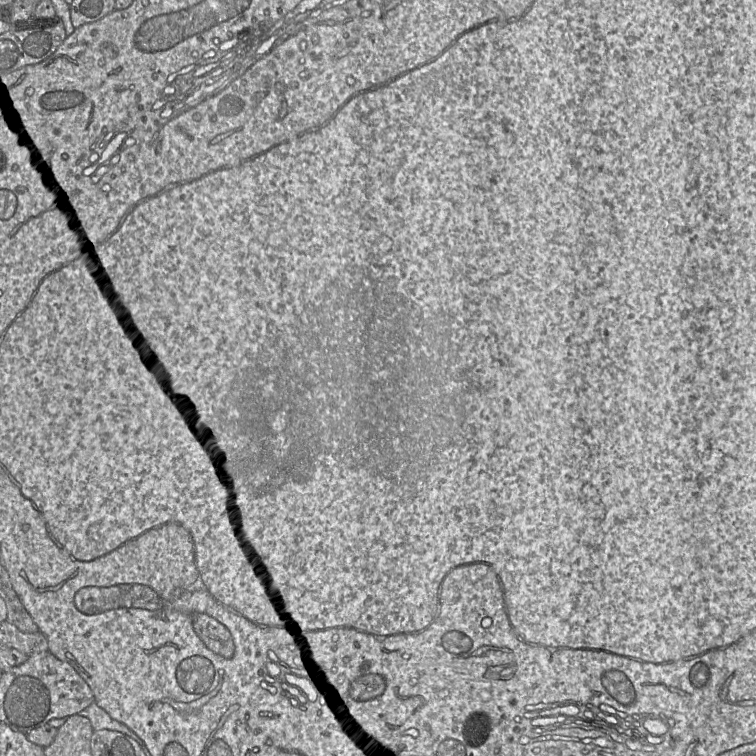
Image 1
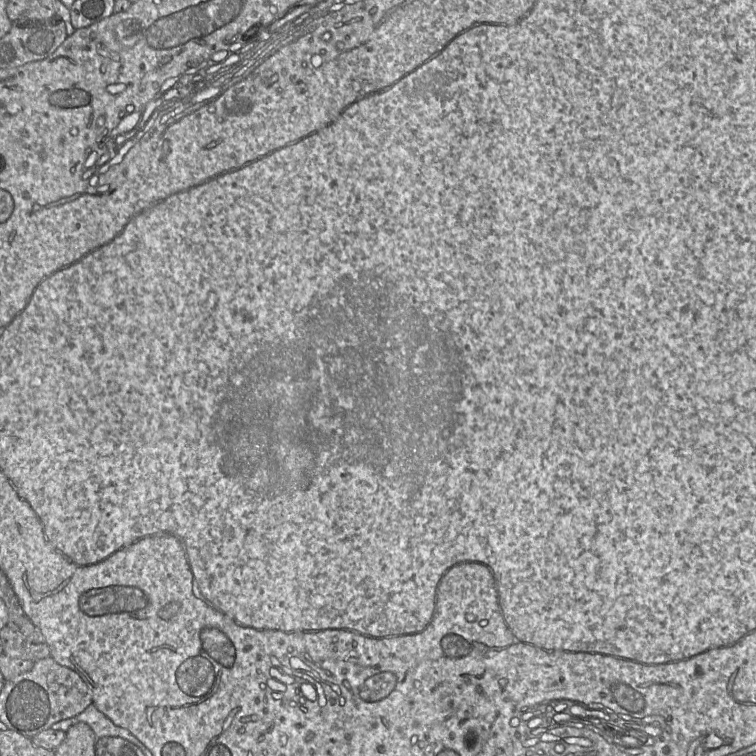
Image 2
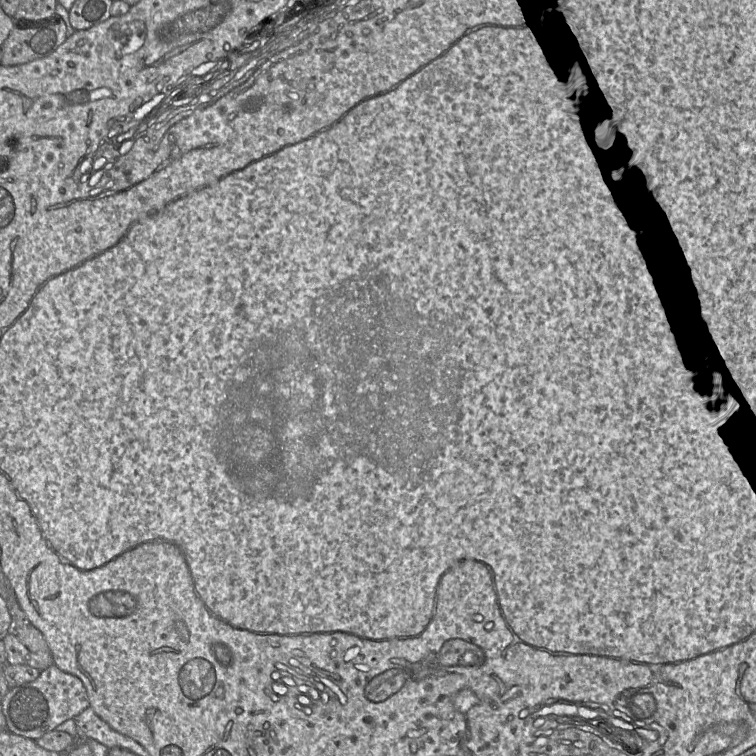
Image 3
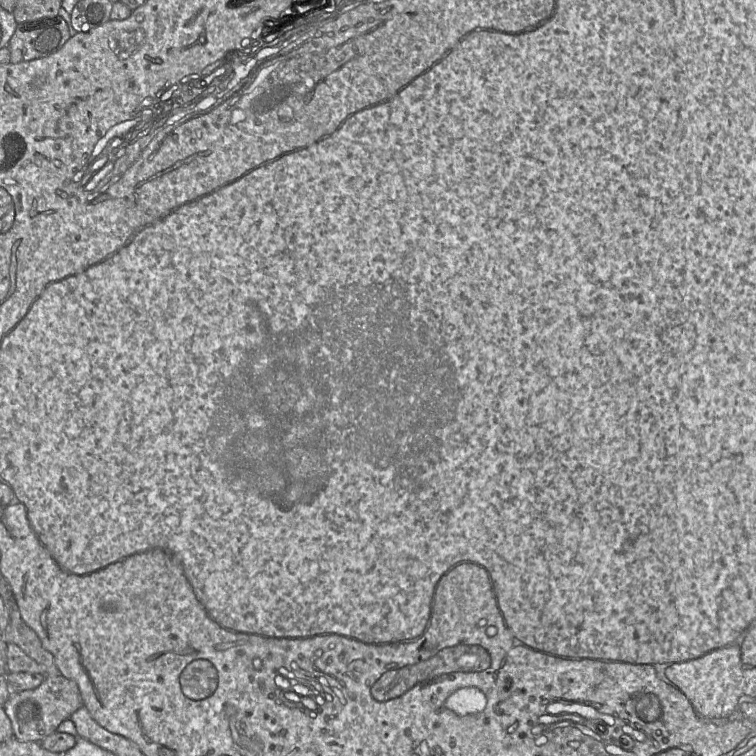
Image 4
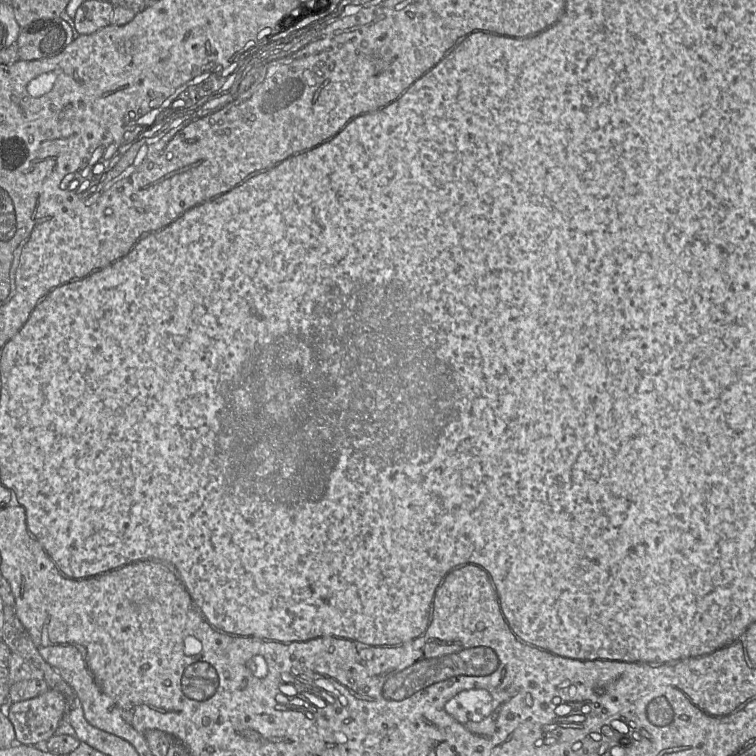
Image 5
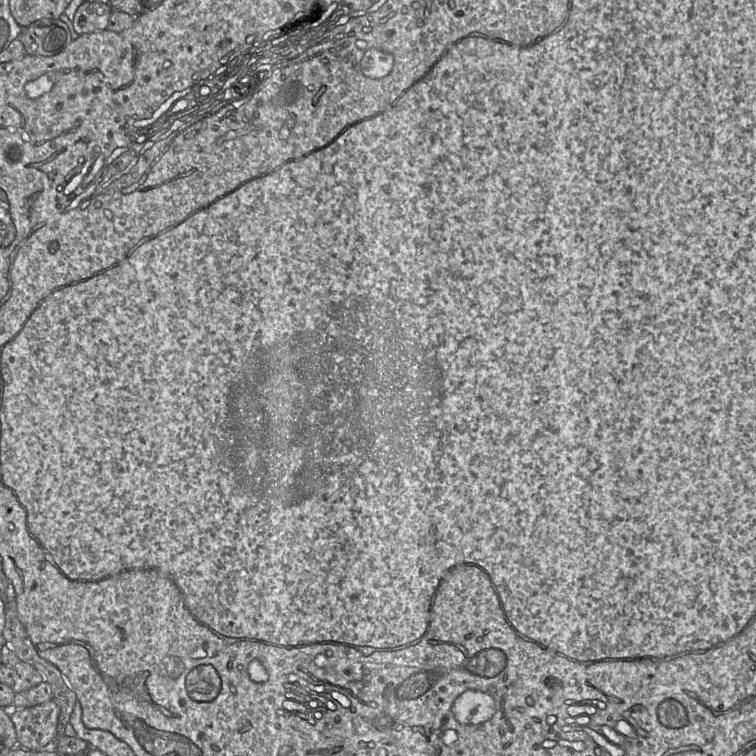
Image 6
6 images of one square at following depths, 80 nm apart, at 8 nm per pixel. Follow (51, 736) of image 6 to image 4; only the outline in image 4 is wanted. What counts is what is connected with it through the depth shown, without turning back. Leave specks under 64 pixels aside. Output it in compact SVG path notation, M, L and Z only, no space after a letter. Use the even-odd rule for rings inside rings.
M60 674L45 676L43 682L35 689L10 695L3 708L11 721L13 737L19 741L40 742L56 732L59 724L69 719L83 705L77 684Z

